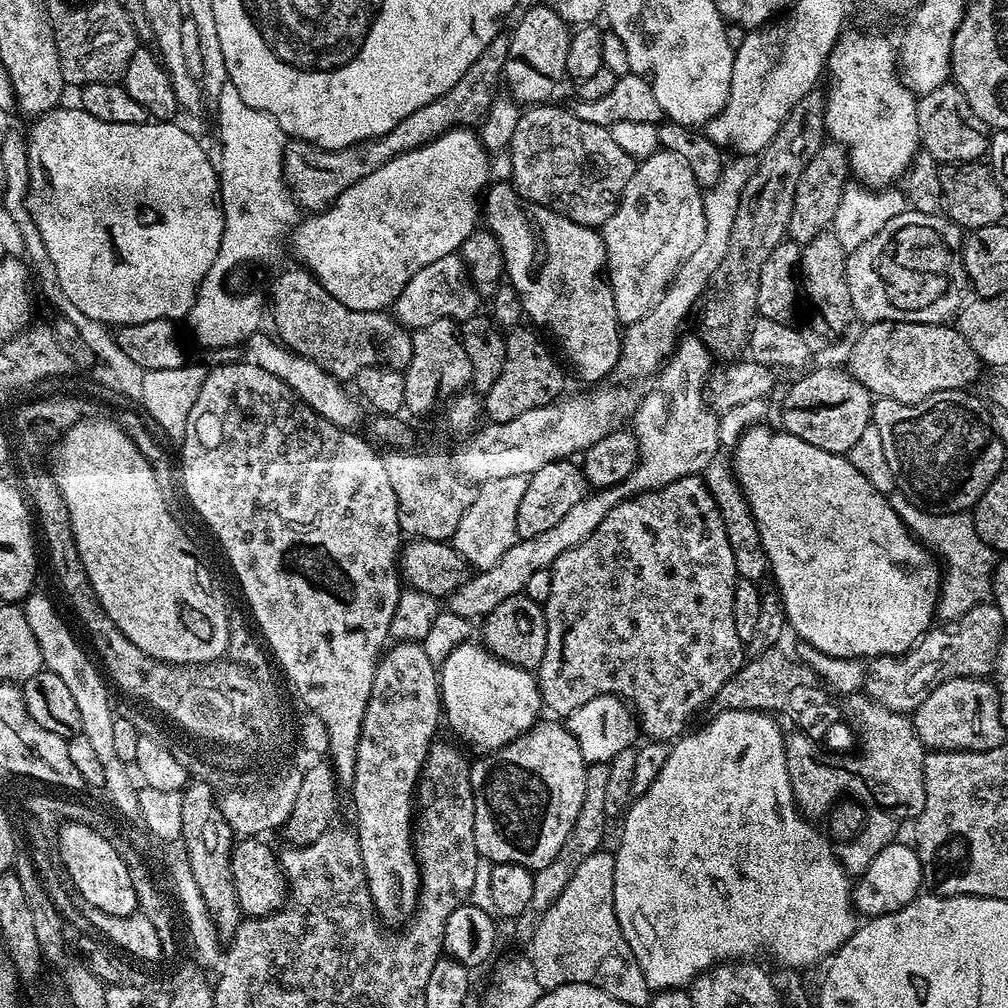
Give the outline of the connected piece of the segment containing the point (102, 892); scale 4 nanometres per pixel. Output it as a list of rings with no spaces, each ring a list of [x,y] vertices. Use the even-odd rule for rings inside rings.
[[[64,822],[58,828],[58,860],[70,881],[71,887],[80,891],[79,899],[90,907],[97,907],[110,915],[128,916],[137,911],[134,882],[130,882],[130,870],[126,870],[126,862],[90,826]],[[60,850],[60,852],[59,852]],[[72,879],[72,880],[71,880]],[[76,888],[77,890],[76,890]]]

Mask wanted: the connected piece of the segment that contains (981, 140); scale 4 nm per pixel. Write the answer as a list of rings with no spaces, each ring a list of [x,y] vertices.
[[[955,83],[938,86],[938,90],[923,93],[916,101],[918,134],[923,151],[929,152],[941,165],[971,164],[979,161],[988,151],[990,129],[974,114],[966,94]]]

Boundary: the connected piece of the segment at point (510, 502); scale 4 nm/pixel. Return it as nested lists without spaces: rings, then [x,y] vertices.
[[[511,476],[510,478],[494,478],[487,480],[476,488],[474,502],[462,514],[462,522],[458,522],[458,530],[451,538],[451,545],[456,553],[473,569],[483,570],[494,566],[506,550],[516,543],[516,519],[518,518],[518,502],[522,502],[522,494],[526,494],[528,477]]]

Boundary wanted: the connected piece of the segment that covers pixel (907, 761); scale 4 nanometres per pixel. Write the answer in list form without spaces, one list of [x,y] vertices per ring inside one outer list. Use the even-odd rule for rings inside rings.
[[[863,691],[845,695],[842,700],[842,716],[852,723],[854,731],[860,735],[864,753],[860,756],[859,771],[869,785],[885,788],[912,818],[918,818],[926,806],[926,786],[924,785],[924,757],[926,749],[916,737],[911,719],[905,713],[886,710],[874,702]]]

